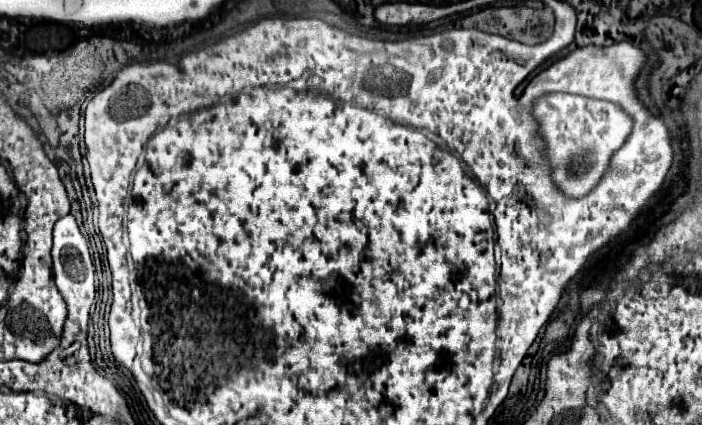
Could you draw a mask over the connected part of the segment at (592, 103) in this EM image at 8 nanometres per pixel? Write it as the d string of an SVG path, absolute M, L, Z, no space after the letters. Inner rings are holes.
M545 93L533 101L533 119L545 141L545 161L551 167L553 183L565 197L585 197L593 183L603 177L603 165L609 165L613 153L627 141L633 131L633 119L617 103L599 101L581 95Z

